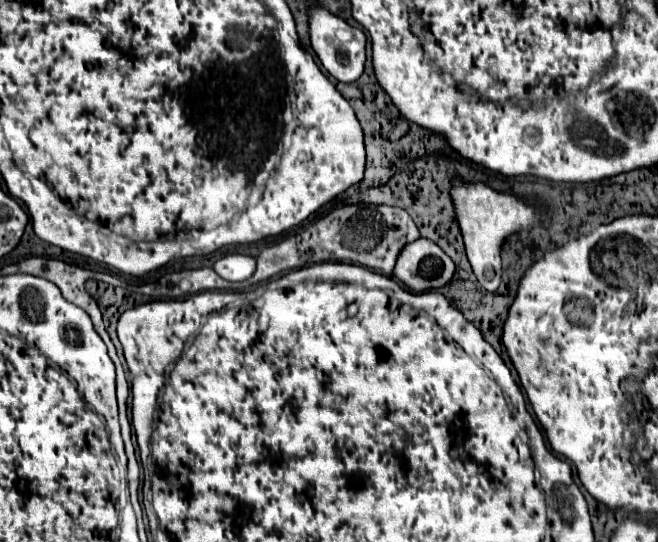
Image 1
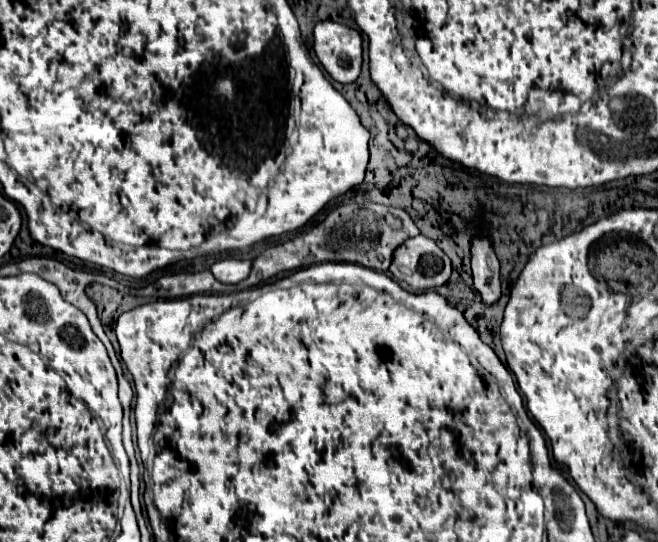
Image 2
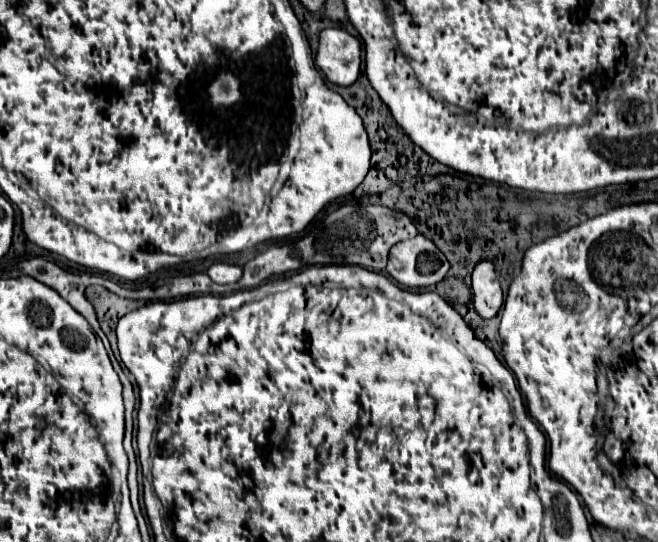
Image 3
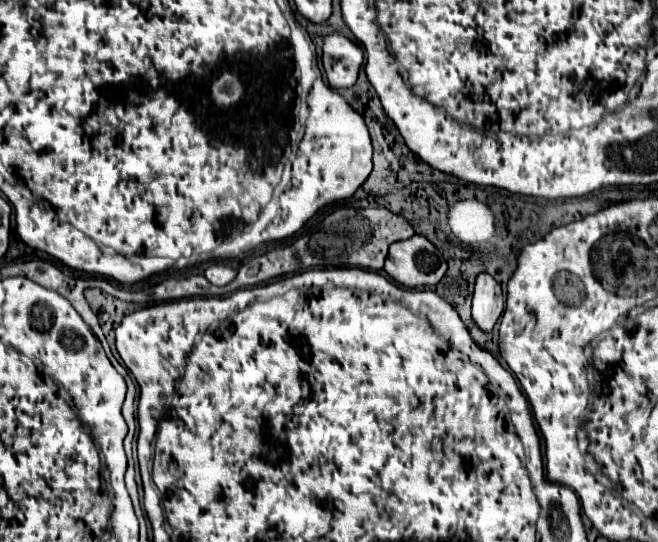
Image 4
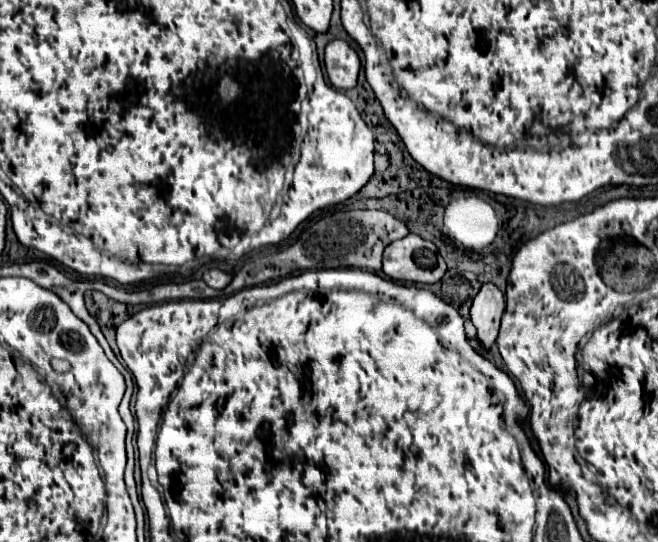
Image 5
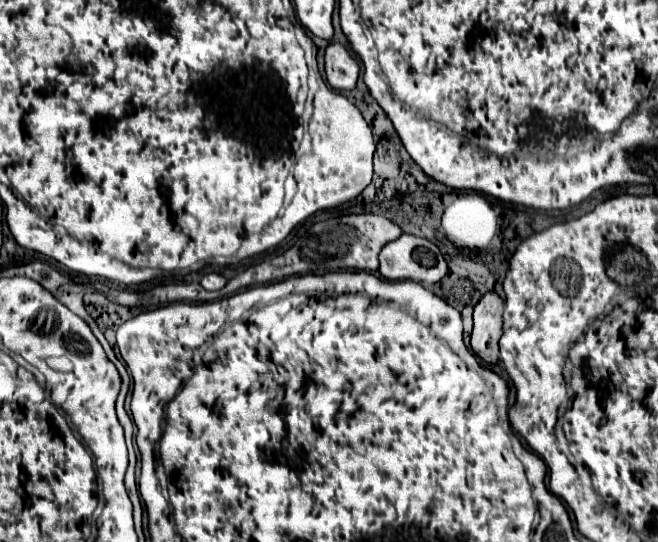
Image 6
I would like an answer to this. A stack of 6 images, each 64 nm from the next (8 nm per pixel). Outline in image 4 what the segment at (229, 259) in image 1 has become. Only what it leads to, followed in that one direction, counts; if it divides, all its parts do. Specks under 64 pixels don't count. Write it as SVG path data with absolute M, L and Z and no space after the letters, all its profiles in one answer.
M210 266L210 268L204 272L204 276L206 276L206 280L208 280L210 284L214 284L214 286L226 286L226 284L230 284L230 282L234 280L236 270L228 268L228 266Z

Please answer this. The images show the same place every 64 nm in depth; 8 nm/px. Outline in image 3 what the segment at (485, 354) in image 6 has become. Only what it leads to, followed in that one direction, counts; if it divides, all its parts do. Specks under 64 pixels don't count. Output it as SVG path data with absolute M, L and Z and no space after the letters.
M478 262L472 274L472 290L474 290L474 310L482 320L492 320L502 304L504 294L500 282L496 278L492 262Z

